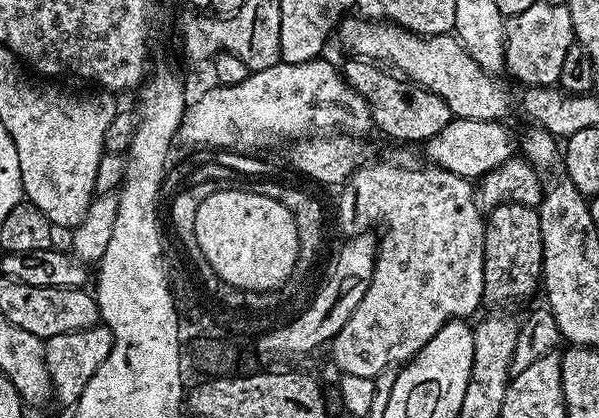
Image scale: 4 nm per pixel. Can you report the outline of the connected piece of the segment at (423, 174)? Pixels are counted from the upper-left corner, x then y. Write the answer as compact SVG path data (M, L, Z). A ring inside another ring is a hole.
M368 162L357 166L355 172L348 177L348 181L343 183L340 194L340 214L344 218L352 218L356 228L368 228L371 222L384 222L384 235L381 233L376 247L376 263L372 279L368 281L366 296L362 296L362 301L358 303L358 308L342 324L339 332L333 336L330 349L332 349L332 362L340 369L341 375L366 376L374 379L384 370L391 370L397 364L403 364L425 346L448 322L467 319L467 314L475 312L484 302L484 224L485 215L482 213L482 207L478 201L478 190L469 179L458 176L441 166L423 164L424 166L403 166L400 162Z

